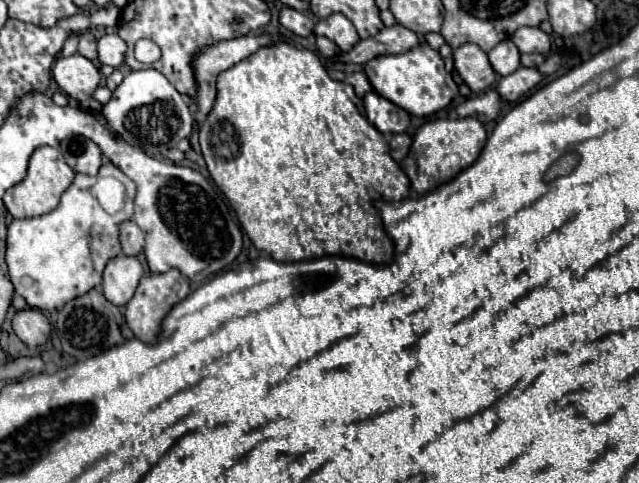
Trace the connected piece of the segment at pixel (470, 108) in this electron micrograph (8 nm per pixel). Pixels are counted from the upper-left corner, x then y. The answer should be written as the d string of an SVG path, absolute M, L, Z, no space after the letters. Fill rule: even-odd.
M487 90L487 92L481 92L477 96L471 96L467 98L465 102L459 102L455 106L455 112L465 118L465 116L471 116L471 118L477 118L479 122L491 122L497 118L499 110L501 110L501 100L497 96L495 90Z

